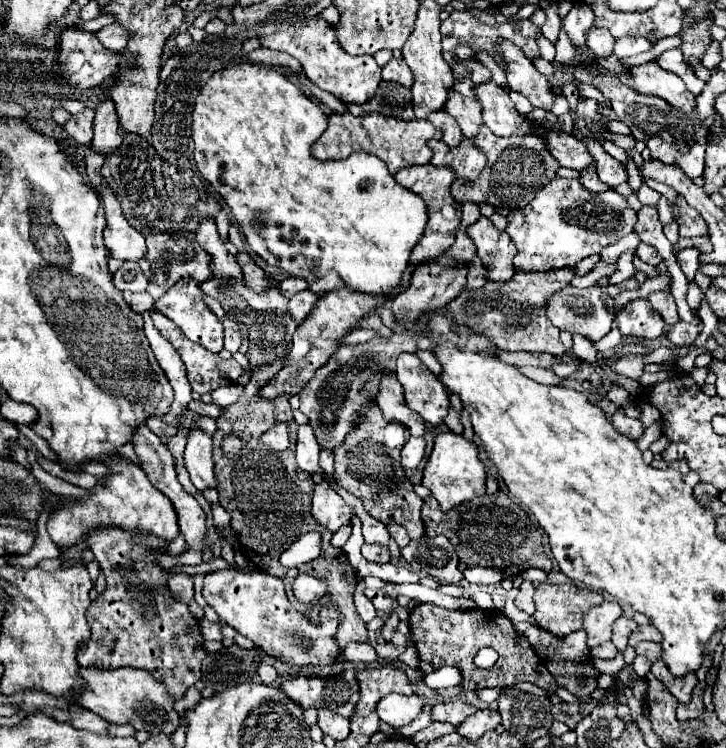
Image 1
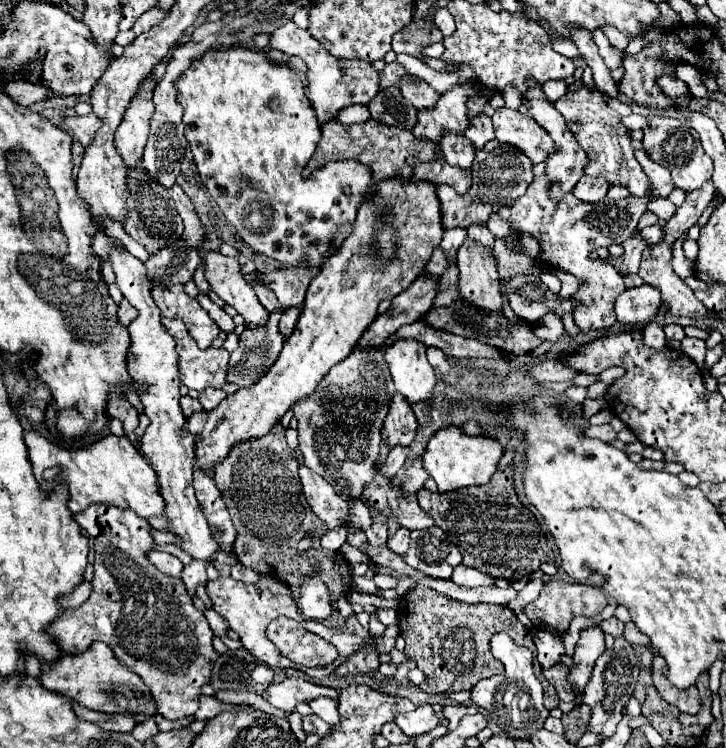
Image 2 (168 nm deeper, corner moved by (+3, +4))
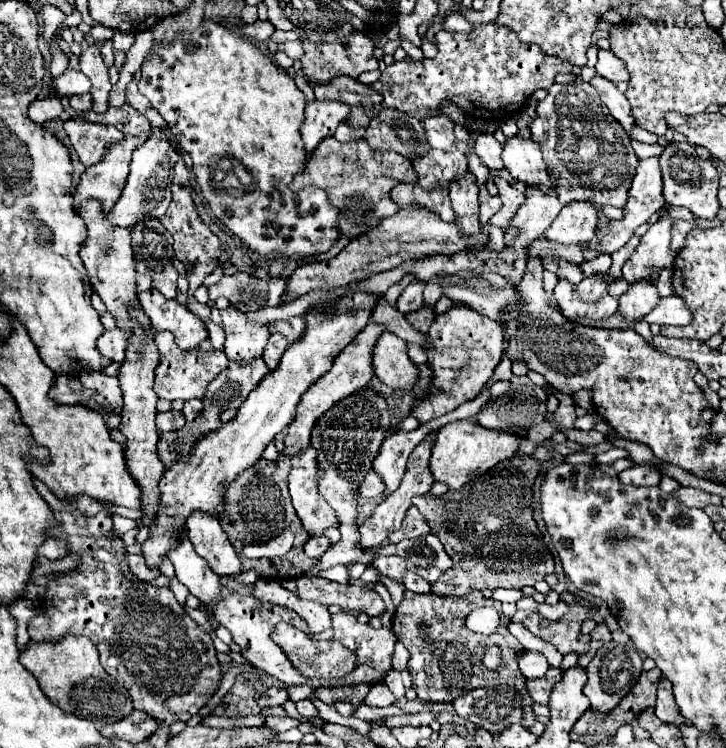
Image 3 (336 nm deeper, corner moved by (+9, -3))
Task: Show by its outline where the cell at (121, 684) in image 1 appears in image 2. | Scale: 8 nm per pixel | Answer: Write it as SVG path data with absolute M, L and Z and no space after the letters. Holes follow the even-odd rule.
M94 642L84 654L62 654L60 660L54 664L42 664L40 682L46 690L62 694L68 700L78 702L90 710L106 714L128 714L134 716L138 724L146 722L158 712L158 704L150 688L146 688L144 680L138 674L130 672L126 666L122 666L104 642Z

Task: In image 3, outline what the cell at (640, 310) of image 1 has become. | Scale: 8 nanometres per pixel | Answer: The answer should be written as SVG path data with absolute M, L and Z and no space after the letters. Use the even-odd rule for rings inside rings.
M632 283L624 295L620 295L620 307L618 311L630 319L642 319L658 305L658 289L652 283Z

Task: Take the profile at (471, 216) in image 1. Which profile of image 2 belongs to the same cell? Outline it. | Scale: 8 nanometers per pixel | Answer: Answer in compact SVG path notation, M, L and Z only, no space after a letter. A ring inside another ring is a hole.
M450 228L450 230L444 232L440 248L446 252L450 262L456 262L456 252L458 252L460 244L464 242L464 238L466 238L466 230L464 228L454 228L454 230Z

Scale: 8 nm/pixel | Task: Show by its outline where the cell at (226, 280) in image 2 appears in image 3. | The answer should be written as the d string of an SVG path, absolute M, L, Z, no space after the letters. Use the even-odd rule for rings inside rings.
M232 305L220 311L220 315L226 333L224 353L228 355L228 359L234 363L250 363L252 359L262 357L262 351L270 337L268 327L246 321L246 315Z

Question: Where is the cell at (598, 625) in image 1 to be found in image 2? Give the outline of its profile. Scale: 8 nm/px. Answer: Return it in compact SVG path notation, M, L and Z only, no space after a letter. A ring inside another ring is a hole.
M598 624L588 626L580 632L580 640L578 640L576 652L574 652L574 666L570 668L570 676L568 676L570 682L574 684L576 704L582 702L582 690L584 690L586 682L590 680L592 666L604 650L606 650L604 648L604 634Z

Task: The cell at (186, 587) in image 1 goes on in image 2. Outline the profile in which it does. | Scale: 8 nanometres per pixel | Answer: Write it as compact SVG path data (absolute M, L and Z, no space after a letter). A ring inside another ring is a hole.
M152 550L150 554L148 554L148 560L160 570L160 572L164 572L166 576L174 576L174 578L180 578L182 576L182 562L176 558L176 556L172 556L172 554L168 554L168 552L162 552L162 550Z

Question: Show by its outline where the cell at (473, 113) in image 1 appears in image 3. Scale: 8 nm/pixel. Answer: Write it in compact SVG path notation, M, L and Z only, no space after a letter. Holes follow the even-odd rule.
M480 135L474 141L474 151L478 153L480 161L488 167L488 169L504 169L504 163L500 159L502 155L502 145L496 141L494 135Z

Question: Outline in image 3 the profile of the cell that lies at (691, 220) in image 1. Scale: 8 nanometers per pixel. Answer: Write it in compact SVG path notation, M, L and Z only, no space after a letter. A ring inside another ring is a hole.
M580 79L572 83L554 83L548 89L546 99L542 99L536 107L536 119L532 121L532 139L540 143L540 149L544 153L544 161L548 165L548 171L556 177L556 193L562 205L568 205L572 201L588 201L596 207L612 205L612 207L624 208L628 201L628 187L632 183L632 175L638 165L638 157L630 145L630 137L620 127L616 119L608 113L604 103L600 103L600 95L590 83L584 83Z

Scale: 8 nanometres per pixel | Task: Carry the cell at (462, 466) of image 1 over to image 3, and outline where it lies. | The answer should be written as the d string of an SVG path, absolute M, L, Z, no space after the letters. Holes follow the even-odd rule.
M468 419L446 423L444 427L440 427L436 443L432 447L430 471L436 481L448 483L450 489L462 489L464 483L490 471L500 461L514 457L514 453L518 451L518 437L520 437L518 433L486 429L476 421L468 421Z

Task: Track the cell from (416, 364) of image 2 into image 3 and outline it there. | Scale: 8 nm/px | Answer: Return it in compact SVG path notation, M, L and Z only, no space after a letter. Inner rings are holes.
M384 331L372 349L372 363L374 375L394 389L408 389L416 383L416 367L406 355L406 343L390 331Z

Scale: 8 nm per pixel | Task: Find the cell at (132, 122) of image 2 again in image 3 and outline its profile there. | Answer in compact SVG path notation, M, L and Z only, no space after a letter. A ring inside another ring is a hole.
M146 135L126 137L120 143L108 147L104 159L92 167L86 167L80 175L80 183L74 193L74 211L80 209L80 201L96 199L102 203L102 211L110 213L116 201L122 195L128 177L128 165L132 159L132 151L147 140Z

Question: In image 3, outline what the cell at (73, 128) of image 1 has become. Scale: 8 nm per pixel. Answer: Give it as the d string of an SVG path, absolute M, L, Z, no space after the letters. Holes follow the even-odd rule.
M68 119L64 123L64 129L84 167L98 163L104 157L108 145L124 139L124 133L114 127L102 123L90 123L82 119Z

